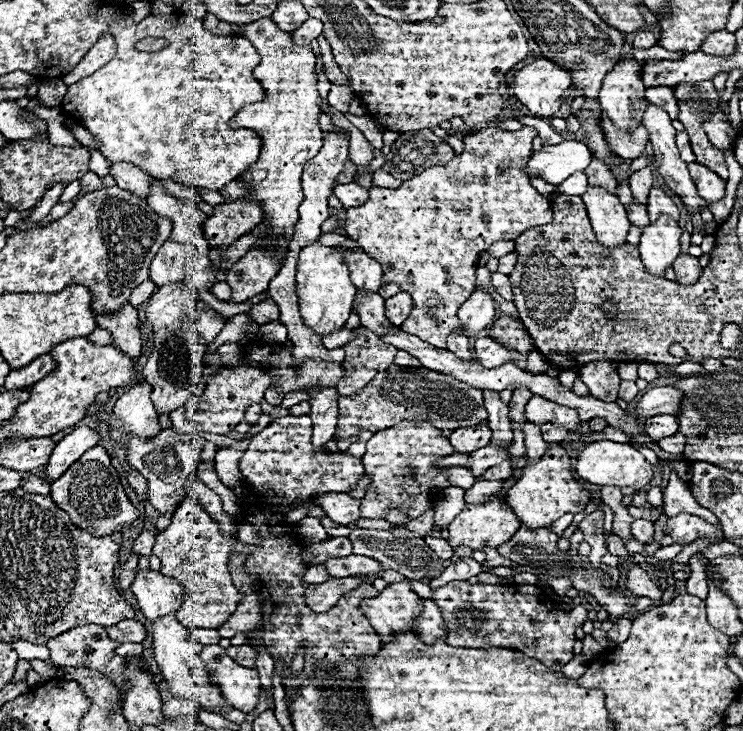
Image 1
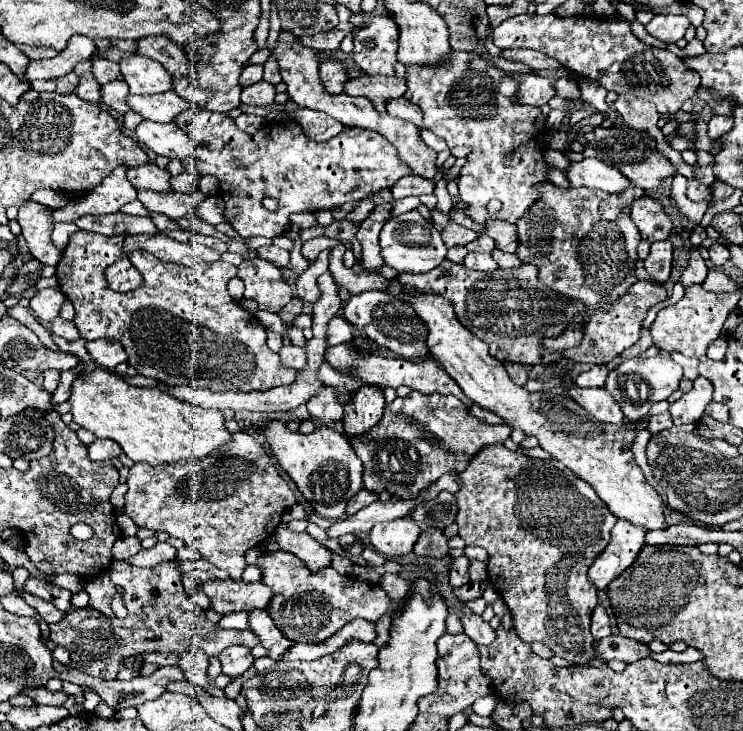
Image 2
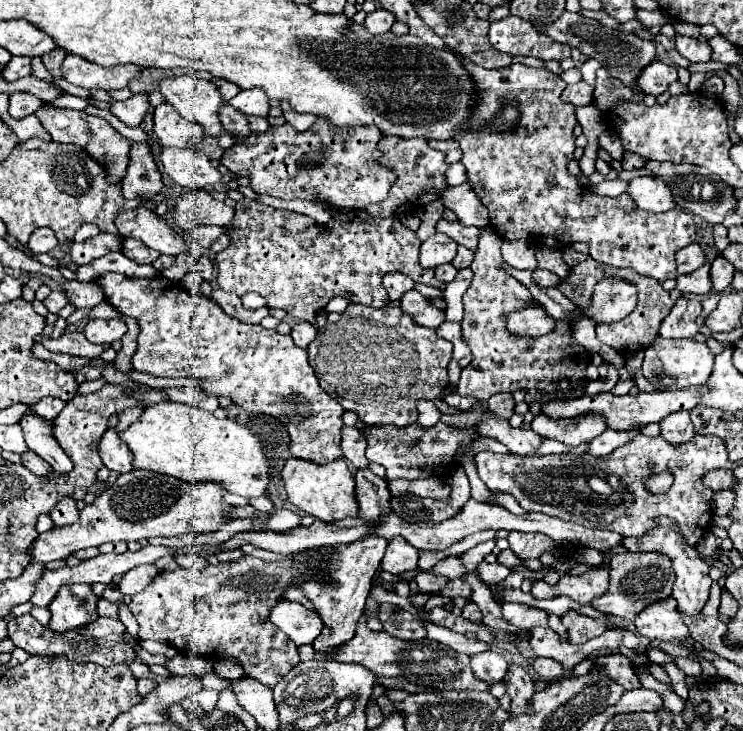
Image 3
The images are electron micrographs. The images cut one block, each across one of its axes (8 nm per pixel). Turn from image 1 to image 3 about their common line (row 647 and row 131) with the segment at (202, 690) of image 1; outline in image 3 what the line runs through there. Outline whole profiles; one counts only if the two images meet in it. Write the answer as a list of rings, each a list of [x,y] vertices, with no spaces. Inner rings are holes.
[[[160,104],[154,110],[154,134],[162,146],[172,148],[190,148],[192,138],[202,136],[200,124],[184,120],[170,104]]]

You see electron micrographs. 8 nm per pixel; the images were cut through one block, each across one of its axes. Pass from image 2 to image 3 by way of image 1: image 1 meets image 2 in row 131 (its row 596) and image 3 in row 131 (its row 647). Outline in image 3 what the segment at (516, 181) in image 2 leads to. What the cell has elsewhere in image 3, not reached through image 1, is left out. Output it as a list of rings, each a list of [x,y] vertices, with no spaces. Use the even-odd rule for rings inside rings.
[[[456,54],[456,58],[464,64],[468,76],[476,80],[476,88],[480,88],[480,100],[476,100],[476,112],[472,114],[472,120],[468,120],[468,126],[484,128],[496,112],[500,112],[500,96],[512,96],[512,100],[520,100],[520,124],[512,128],[512,132],[470,132],[464,128],[464,132],[456,132],[456,140],[462,148],[462,164],[466,166],[466,184],[472,186],[476,196],[482,200],[482,204],[490,212],[490,224],[504,240],[524,240],[530,246],[552,246],[562,248],[572,242],[584,242],[590,246],[590,256],[596,262],[618,266],[618,268],[630,268],[634,272],[640,272],[642,276],[652,276],[658,282],[664,282],[668,278],[676,278],[676,250],[692,244],[696,240],[696,226],[688,212],[682,208],[672,208],[668,212],[652,214],[646,210],[636,208],[632,204],[632,198],[628,194],[606,198],[597,194],[590,194],[588,190],[582,190],[574,176],[568,174],[566,164],[574,158],[576,150],[576,108],[572,104],[566,104],[560,100],[562,90],[566,88],[566,82],[560,76],[552,76],[548,70],[524,66],[524,64],[512,64],[508,68],[484,68],[478,64],[472,64],[470,58],[464,58],[462,54]]]

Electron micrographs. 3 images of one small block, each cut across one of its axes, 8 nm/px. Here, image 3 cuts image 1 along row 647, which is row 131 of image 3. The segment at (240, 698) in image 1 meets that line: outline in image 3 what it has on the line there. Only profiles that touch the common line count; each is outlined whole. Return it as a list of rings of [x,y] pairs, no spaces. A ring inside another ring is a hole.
[[[184,74],[160,80],[156,90],[186,120],[198,122],[204,128],[204,134],[220,138],[222,124],[218,120],[218,108],[222,106],[224,100],[210,80]]]

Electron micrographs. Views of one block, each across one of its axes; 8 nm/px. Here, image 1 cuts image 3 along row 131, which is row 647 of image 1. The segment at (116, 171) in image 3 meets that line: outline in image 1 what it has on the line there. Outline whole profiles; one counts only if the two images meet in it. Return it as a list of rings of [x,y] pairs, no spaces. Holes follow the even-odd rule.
[[[84,624],[84,626],[76,626],[52,640],[48,640],[48,650],[50,650],[50,660],[54,664],[60,664],[60,666],[72,666],[72,668],[90,668],[90,670],[96,670],[104,676],[108,676],[122,692],[122,698],[124,698],[124,686],[120,684],[120,674],[124,670],[124,658],[114,654],[114,648],[118,646],[114,640],[108,638],[106,630],[98,624]]]

